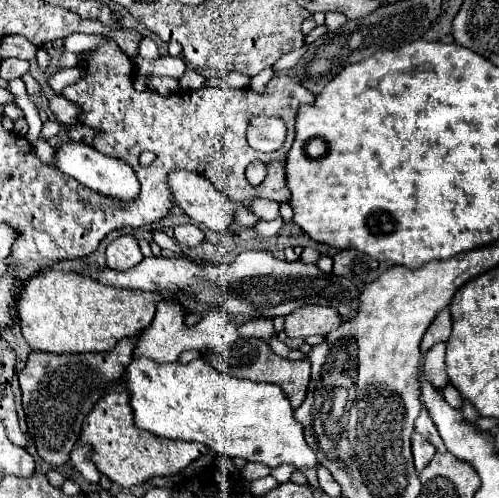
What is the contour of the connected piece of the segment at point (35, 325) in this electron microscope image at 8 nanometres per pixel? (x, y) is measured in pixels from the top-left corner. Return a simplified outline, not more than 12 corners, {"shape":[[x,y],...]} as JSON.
{"shape":[[44,268],[16,298],[34,350],[106,352],[150,326],[154,292]]}

